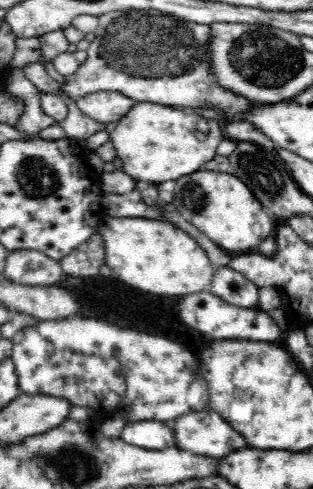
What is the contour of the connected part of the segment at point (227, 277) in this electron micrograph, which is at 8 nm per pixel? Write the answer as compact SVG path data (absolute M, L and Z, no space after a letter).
M218 267L208 288L210 293L222 300L244 308L257 308L259 304L259 288L242 273L232 267Z

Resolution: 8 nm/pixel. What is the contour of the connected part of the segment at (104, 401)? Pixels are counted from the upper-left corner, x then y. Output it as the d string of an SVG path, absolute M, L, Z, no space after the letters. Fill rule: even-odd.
M30 326L19 330L11 341L11 359L22 393L64 397L72 405L102 407L107 411L114 411L126 394L123 366L114 357L60 350Z

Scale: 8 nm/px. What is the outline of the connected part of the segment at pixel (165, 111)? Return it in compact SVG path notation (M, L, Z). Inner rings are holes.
M136 103L127 113L116 124L109 140L123 162L124 172L134 180L161 185L166 180L178 180L180 176L199 171L214 158L218 144L225 139L223 125L184 108Z

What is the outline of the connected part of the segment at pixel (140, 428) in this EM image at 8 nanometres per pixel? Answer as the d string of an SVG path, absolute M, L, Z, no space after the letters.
M158 420L128 421L120 437L128 444L140 448L160 450L175 446L175 436L170 424Z

